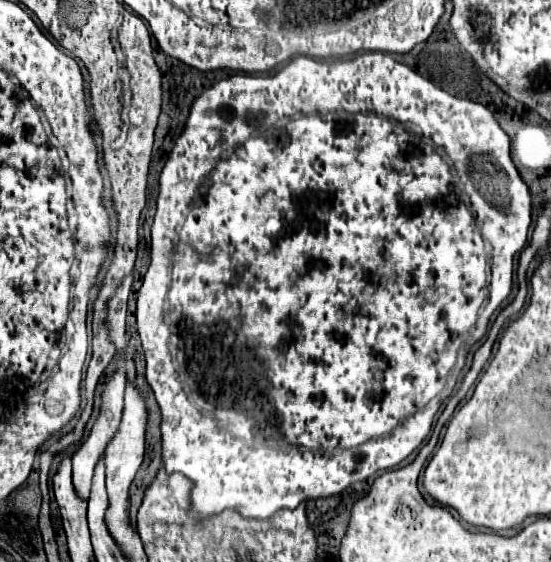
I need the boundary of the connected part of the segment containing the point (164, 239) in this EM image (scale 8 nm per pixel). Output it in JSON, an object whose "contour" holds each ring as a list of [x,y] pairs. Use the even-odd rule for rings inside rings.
{"contour":[[[380,51],[362,53],[348,61],[316,61],[310,57],[296,57],[270,77],[234,75],[222,79],[194,101],[188,119],[190,125],[186,125],[184,133],[178,137],[160,175],[162,197],[158,197],[158,211],[151,226],[151,261],[138,291],[136,319],[146,355],[146,379],[162,409],[164,469],[168,473],[180,471],[194,481],[190,513],[202,519],[234,507],[244,517],[268,519],[278,509],[296,509],[302,501],[336,495],[354,481],[366,481],[378,471],[392,469],[416,447],[420,447],[431,432],[434,417],[443,401],[452,395],[470,348],[486,333],[486,325],[494,309],[510,295],[512,263],[514,255],[520,253],[528,241],[532,201],[526,183],[510,159],[510,137],[482,103],[448,95],[408,65],[402,65],[388,53]],[[398,121],[420,137],[400,137],[402,129]],[[490,259],[494,259],[494,299],[488,291]],[[194,351],[198,351],[194,359],[196,369],[198,363],[202,369],[196,377],[188,373],[188,365],[184,361],[178,361],[180,355]]]}

